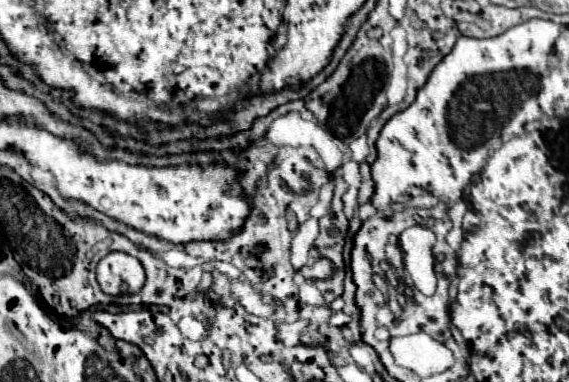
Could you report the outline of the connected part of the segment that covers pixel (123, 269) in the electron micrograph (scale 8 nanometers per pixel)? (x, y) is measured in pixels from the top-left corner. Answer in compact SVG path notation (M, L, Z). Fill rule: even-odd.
M113 251L99 261L97 283L107 295L139 293L145 283L145 271L135 257Z

